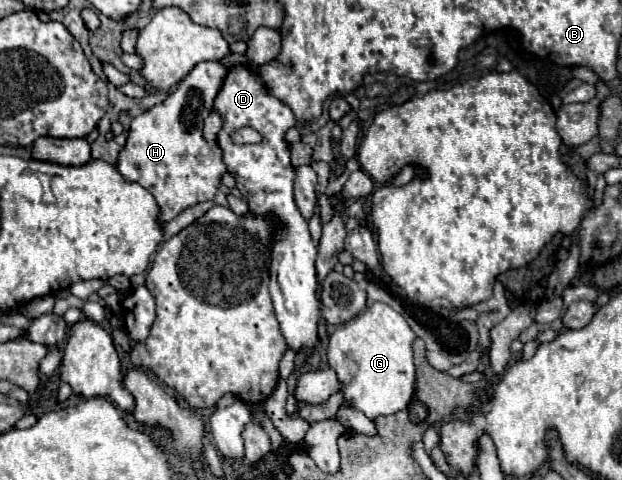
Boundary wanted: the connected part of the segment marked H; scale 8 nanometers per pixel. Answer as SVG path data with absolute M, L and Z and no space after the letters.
M218 62L196 64L194 70L190 70L190 74L176 86L176 90L170 92L170 96L162 104L158 104L158 108L150 108L148 112L136 116L130 124L126 144L118 154L116 168L126 182L138 182L156 198L156 204L160 206L158 214L160 224L168 224L180 212L184 212L194 204L212 200L220 188L220 178L226 172L226 164L222 162L222 150L218 142L208 142L204 138L202 128L204 128L204 118L208 116L226 74L228 70Z

